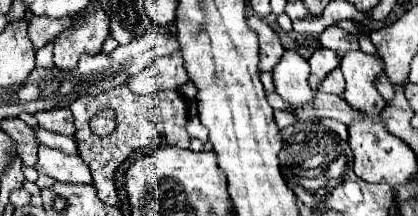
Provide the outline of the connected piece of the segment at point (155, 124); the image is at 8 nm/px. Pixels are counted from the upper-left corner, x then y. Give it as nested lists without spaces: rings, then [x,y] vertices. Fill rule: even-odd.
[[[126,85],[114,87],[112,91],[104,91],[104,95],[84,95],[72,101],[70,109],[76,119],[76,143],[80,149],[80,157],[88,163],[94,183],[114,183],[116,167],[132,153],[142,147],[188,147],[190,137],[184,129],[188,115],[184,111],[184,99],[176,91],[156,91],[152,95],[136,95]],[[100,109],[114,109],[116,113],[116,129],[112,135],[98,137],[90,129],[90,119]]]

